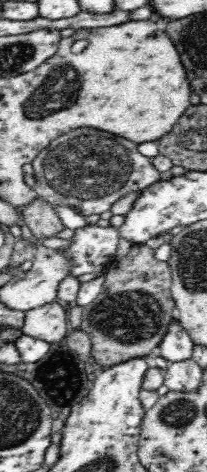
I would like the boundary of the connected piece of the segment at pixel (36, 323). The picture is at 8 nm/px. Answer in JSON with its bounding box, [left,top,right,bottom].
[22,300,68,345]

